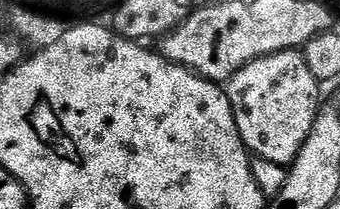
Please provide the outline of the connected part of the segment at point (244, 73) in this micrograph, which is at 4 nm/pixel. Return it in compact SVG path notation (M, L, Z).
M286 49L248 63L225 82L224 88L236 115L240 139L255 158L289 167L308 139L320 112L320 83L308 71L305 52Z

